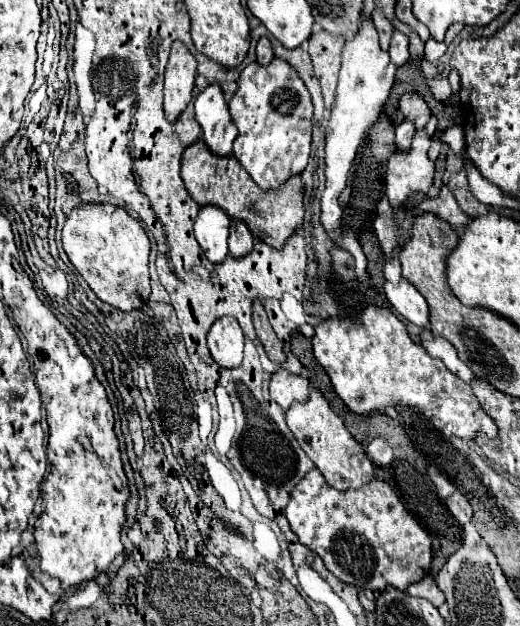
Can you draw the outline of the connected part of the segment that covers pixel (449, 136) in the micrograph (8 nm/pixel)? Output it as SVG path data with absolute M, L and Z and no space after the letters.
M448 127L444 129L442 133L434 135L432 137L432 145L430 145L430 159L436 159L438 153L440 153L440 147L442 143L446 143L452 151L464 151L466 149L466 143L464 143L464 129L462 127Z

